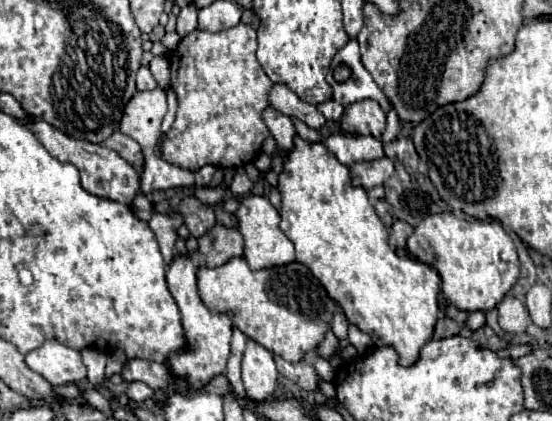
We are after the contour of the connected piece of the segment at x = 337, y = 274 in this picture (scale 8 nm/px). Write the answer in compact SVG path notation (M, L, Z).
M294 135L294 147L286 153L284 169L278 175L278 191L282 195L278 227L294 243L296 261L310 267L312 275L344 309L352 325L372 335L378 347L394 347L400 355L402 365L412 365L418 359L422 345L428 343L434 333L440 293L438 271L412 257L398 256L390 249L388 229L370 205L366 189L352 185L350 167L340 163L324 143L310 143L304 141L300 135Z

